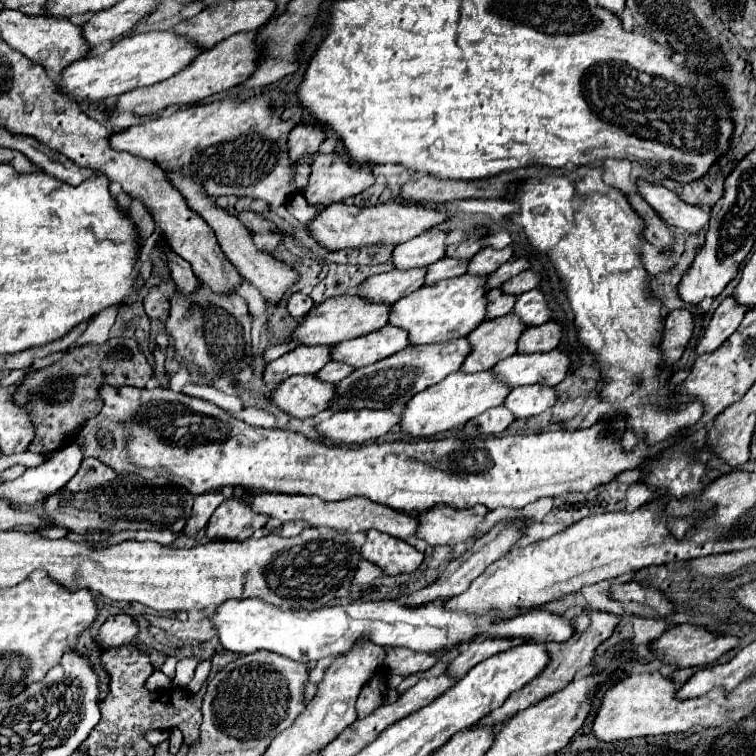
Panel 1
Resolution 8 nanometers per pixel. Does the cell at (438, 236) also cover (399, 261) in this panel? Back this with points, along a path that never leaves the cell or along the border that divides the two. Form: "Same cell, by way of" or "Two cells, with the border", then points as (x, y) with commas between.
Same cell, by way of (401, 255)

